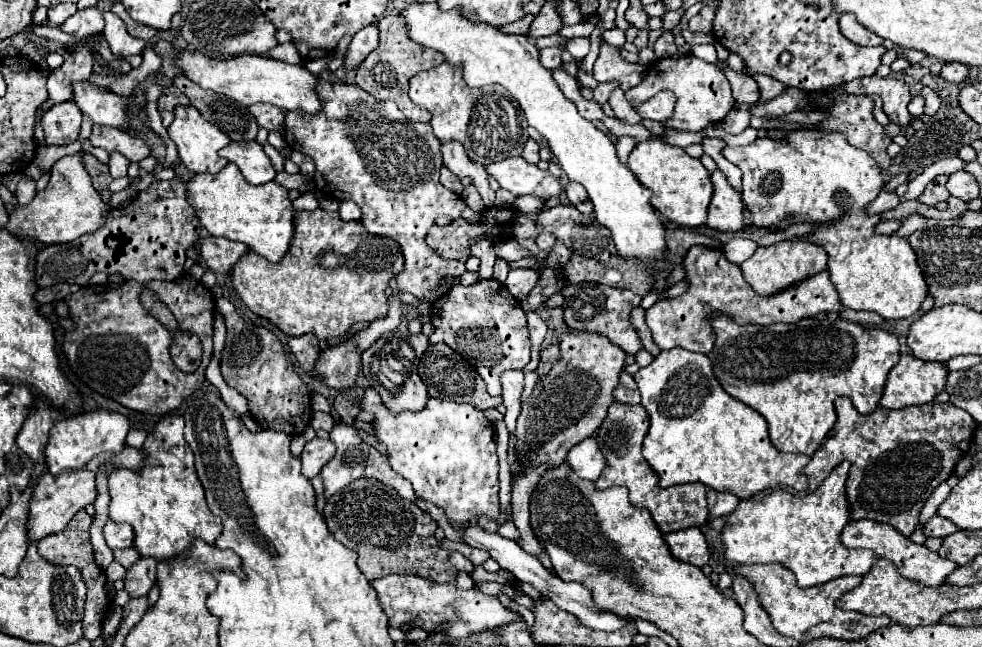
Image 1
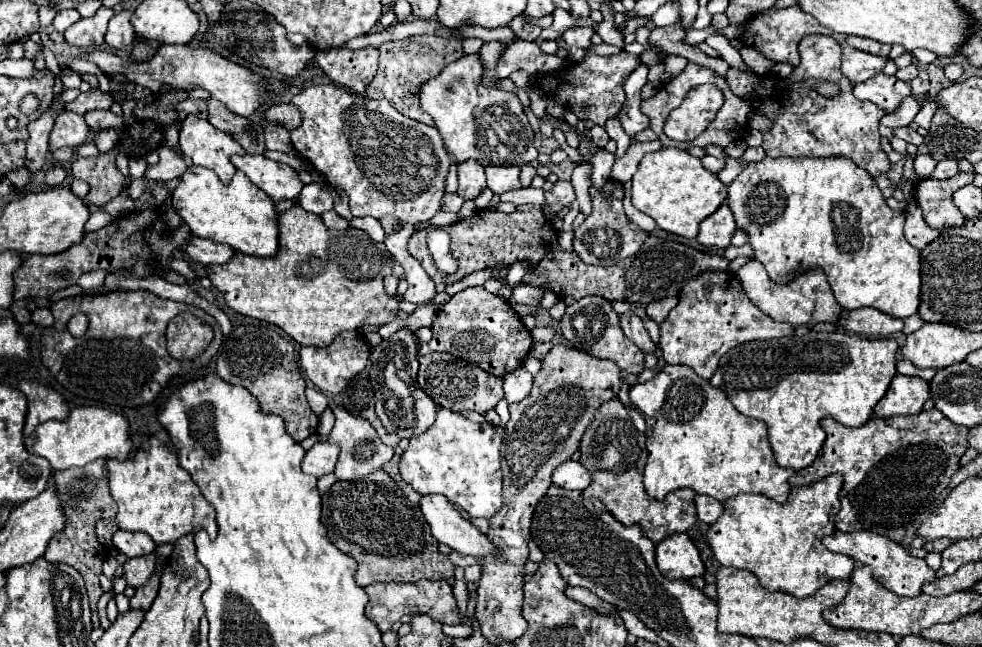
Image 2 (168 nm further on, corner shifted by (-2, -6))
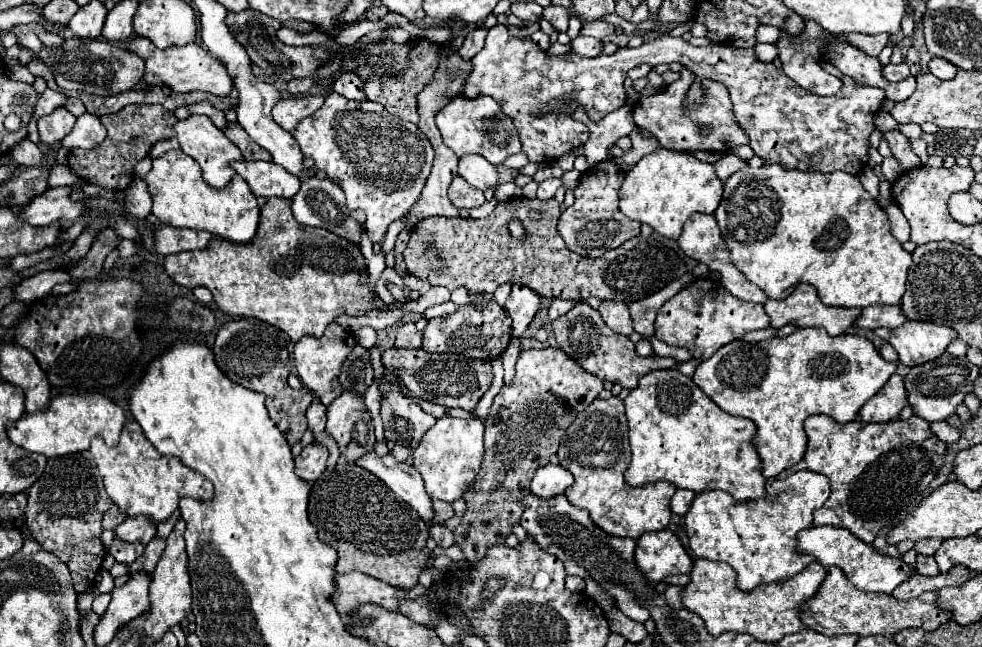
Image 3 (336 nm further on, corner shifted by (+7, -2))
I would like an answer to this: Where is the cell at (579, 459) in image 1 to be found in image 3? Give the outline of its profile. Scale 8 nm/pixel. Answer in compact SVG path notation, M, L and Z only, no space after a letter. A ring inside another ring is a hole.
M559 464L541 466L531 482L531 492L543 498L551 498L555 494L563 494L573 484L573 474L567 472Z

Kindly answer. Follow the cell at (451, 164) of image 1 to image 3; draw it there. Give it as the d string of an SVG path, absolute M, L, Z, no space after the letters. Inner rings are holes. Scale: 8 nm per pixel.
M455 176L451 186L449 186L449 198L459 208L475 208L475 206L485 204L483 192L471 188L469 182L465 178L459 178L459 176Z

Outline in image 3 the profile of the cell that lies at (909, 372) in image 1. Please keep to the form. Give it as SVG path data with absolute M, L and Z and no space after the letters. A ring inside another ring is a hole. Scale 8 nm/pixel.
M893 374L889 382L875 394L859 412L863 422L887 422L895 420L907 404L907 392L903 386L903 376Z

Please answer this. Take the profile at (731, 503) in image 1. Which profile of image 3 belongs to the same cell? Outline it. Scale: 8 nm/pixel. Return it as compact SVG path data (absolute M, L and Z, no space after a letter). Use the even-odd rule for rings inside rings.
M677 490L673 494L673 498L671 498L671 510L675 514L685 516L689 506L691 506L691 502L693 502L693 498L695 498L695 492L691 492L691 490Z

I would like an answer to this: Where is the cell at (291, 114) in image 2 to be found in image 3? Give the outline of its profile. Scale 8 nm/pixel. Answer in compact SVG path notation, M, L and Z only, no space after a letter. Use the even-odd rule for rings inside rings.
M295 96L275 104L273 118L285 130L293 130L303 118L311 116L323 104L323 96Z

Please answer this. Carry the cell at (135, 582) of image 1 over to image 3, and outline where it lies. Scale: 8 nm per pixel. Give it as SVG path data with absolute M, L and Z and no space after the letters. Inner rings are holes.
M113 540L113 546L111 546L111 556L121 562L121 564L127 564L131 566L135 562L135 558L139 556L139 546L135 544L127 544L123 540Z

